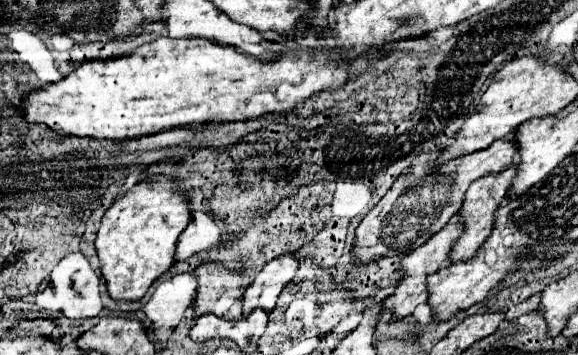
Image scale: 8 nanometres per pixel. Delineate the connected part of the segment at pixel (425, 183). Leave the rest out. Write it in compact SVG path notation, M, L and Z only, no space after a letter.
M500 139L484 151L460 155L440 167L436 167L434 161L426 161L404 169L404 173L398 175L388 193L358 225L354 253L362 263L366 263L382 255L392 257L420 247L420 243L426 243L434 233L438 233L462 207L464 193L468 191L472 181L484 177L486 173L504 171L514 161L516 153L518 145L514 139Z

